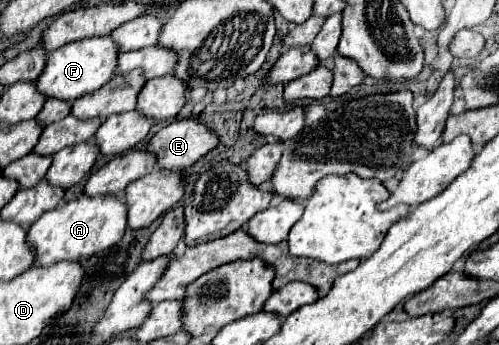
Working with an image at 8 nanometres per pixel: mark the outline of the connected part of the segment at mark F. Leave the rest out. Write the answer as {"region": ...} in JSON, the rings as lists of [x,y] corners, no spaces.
{"region":[[[111,37],[81,39],[49,53],[45,69],[35,81],[35,85],[39,87],[39,93],[43,93],[45,97],[55,97],[73,103],[75,99],[101,89],[111,79],[115,65],[117,65],[117,45],[111,41]]]}

